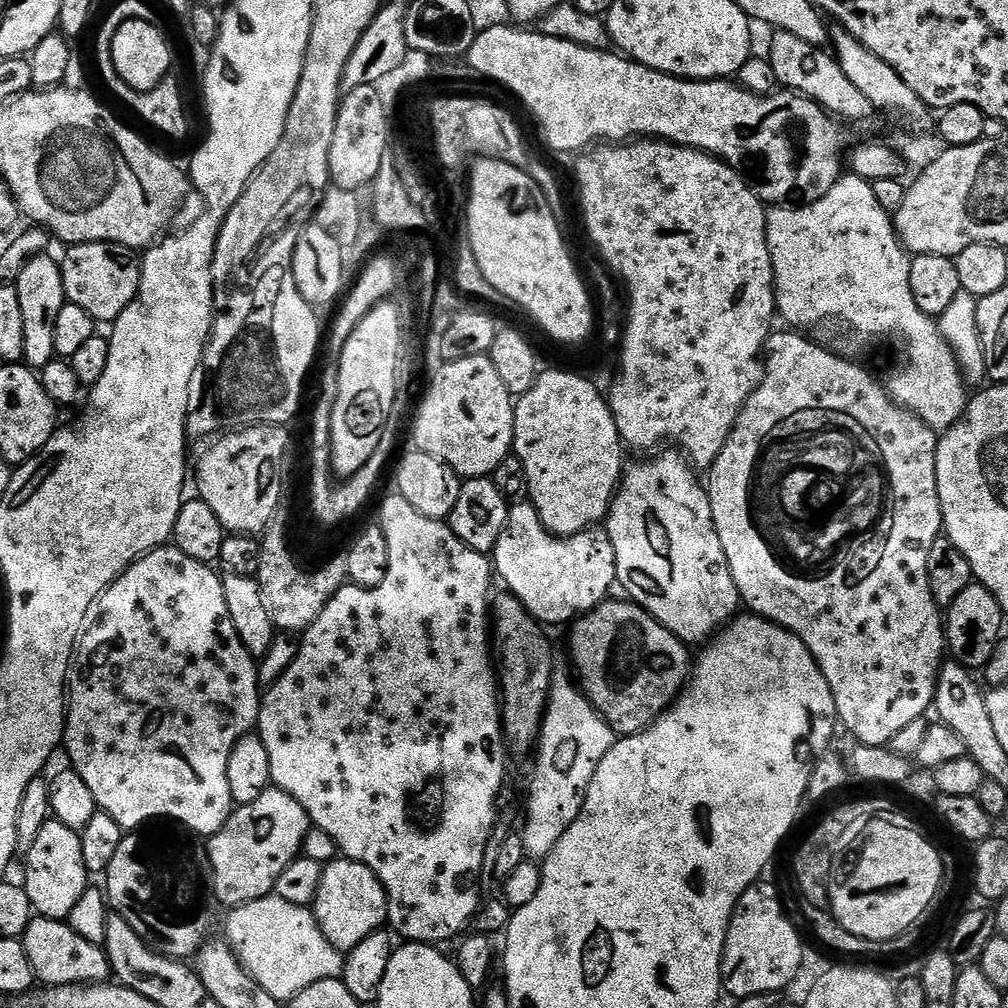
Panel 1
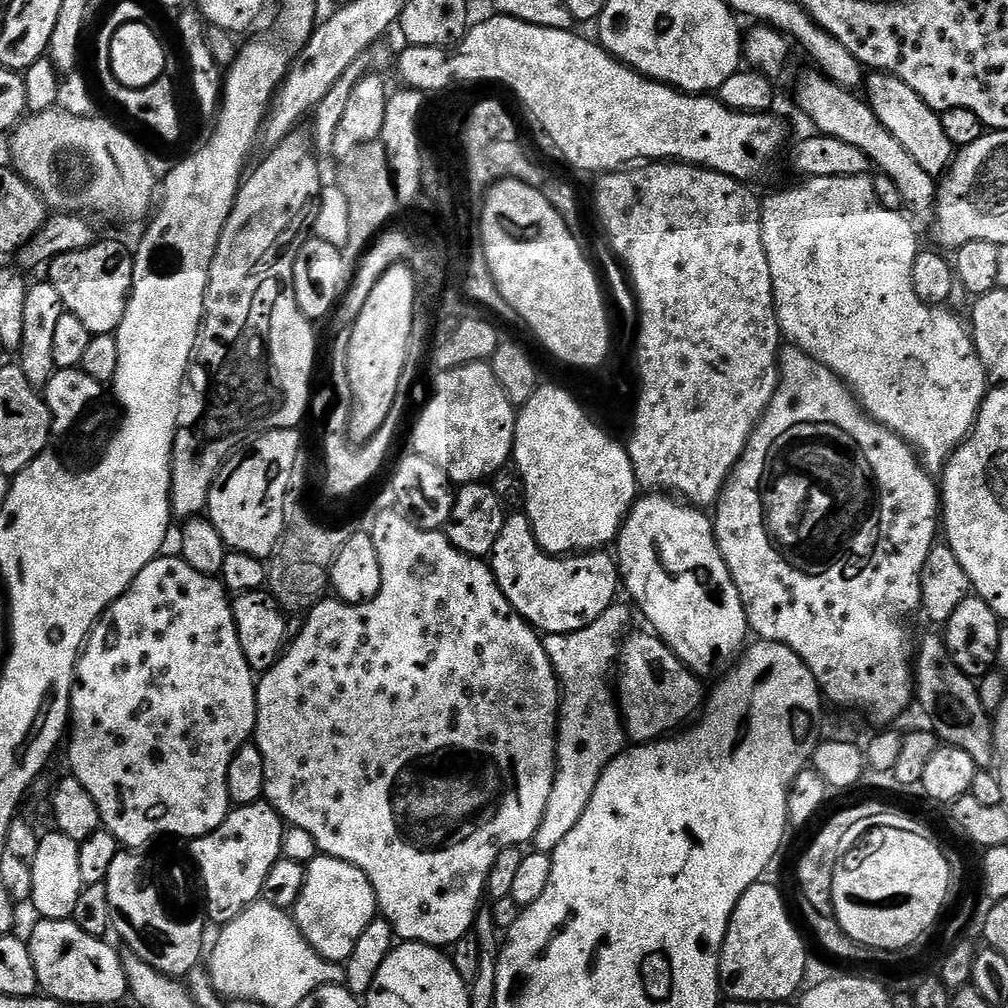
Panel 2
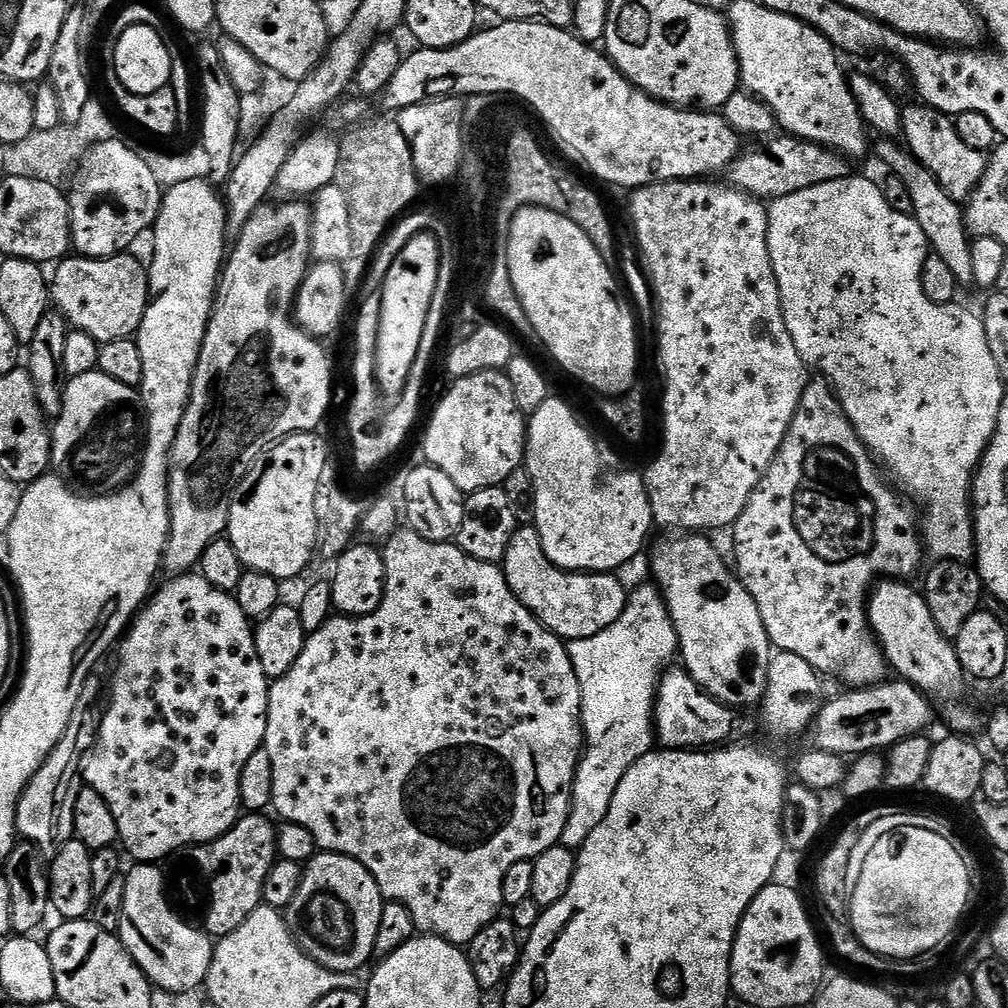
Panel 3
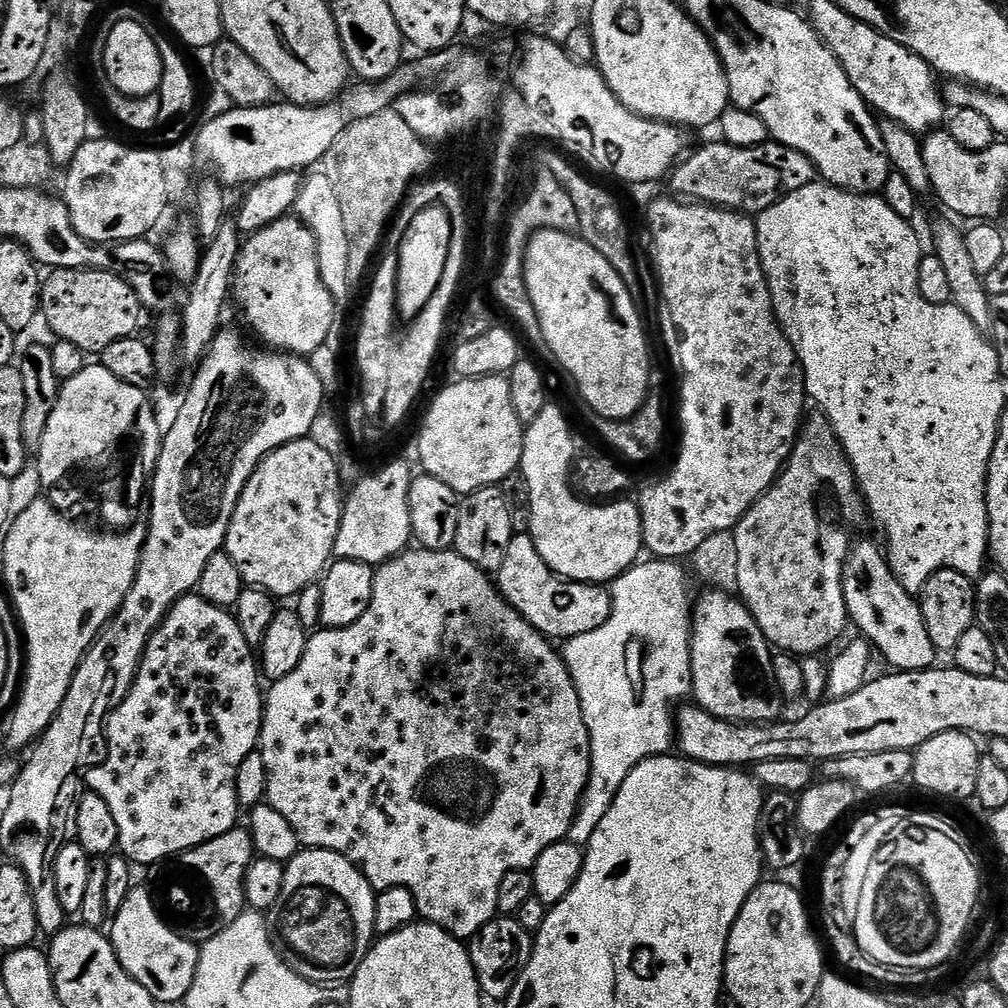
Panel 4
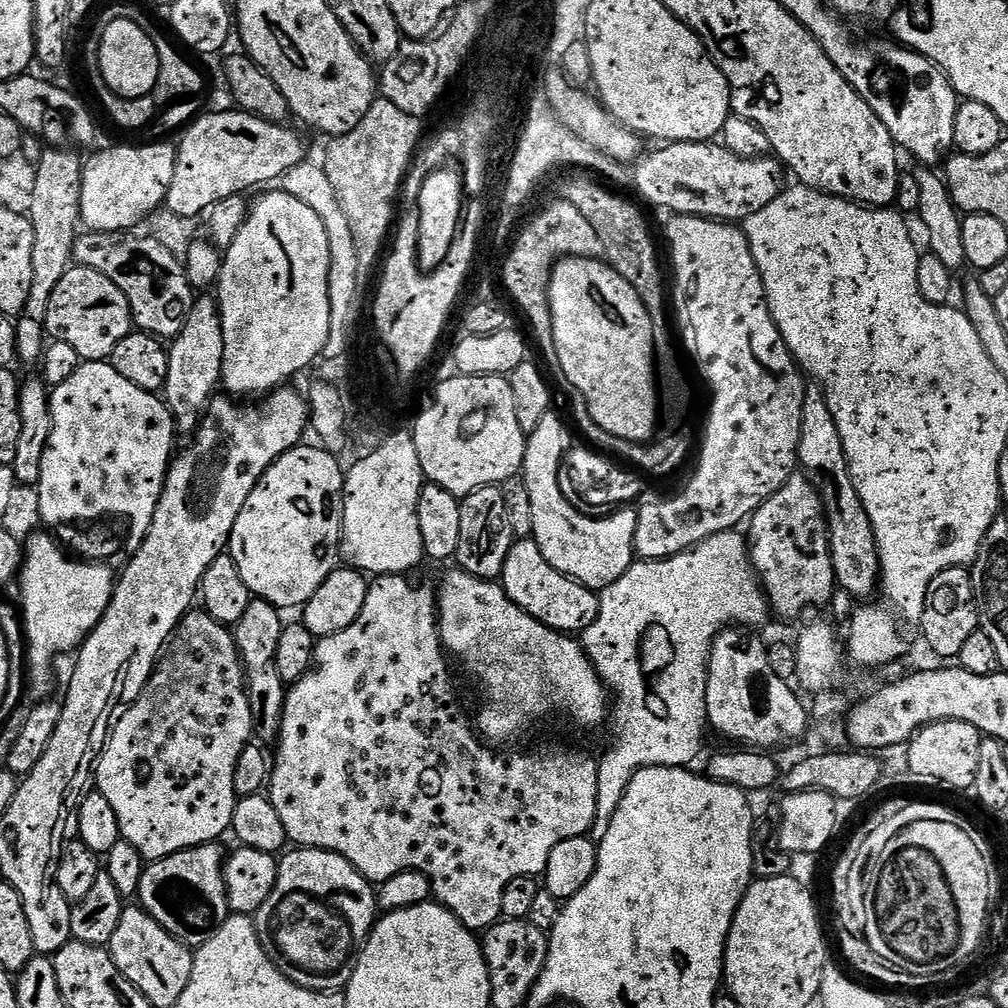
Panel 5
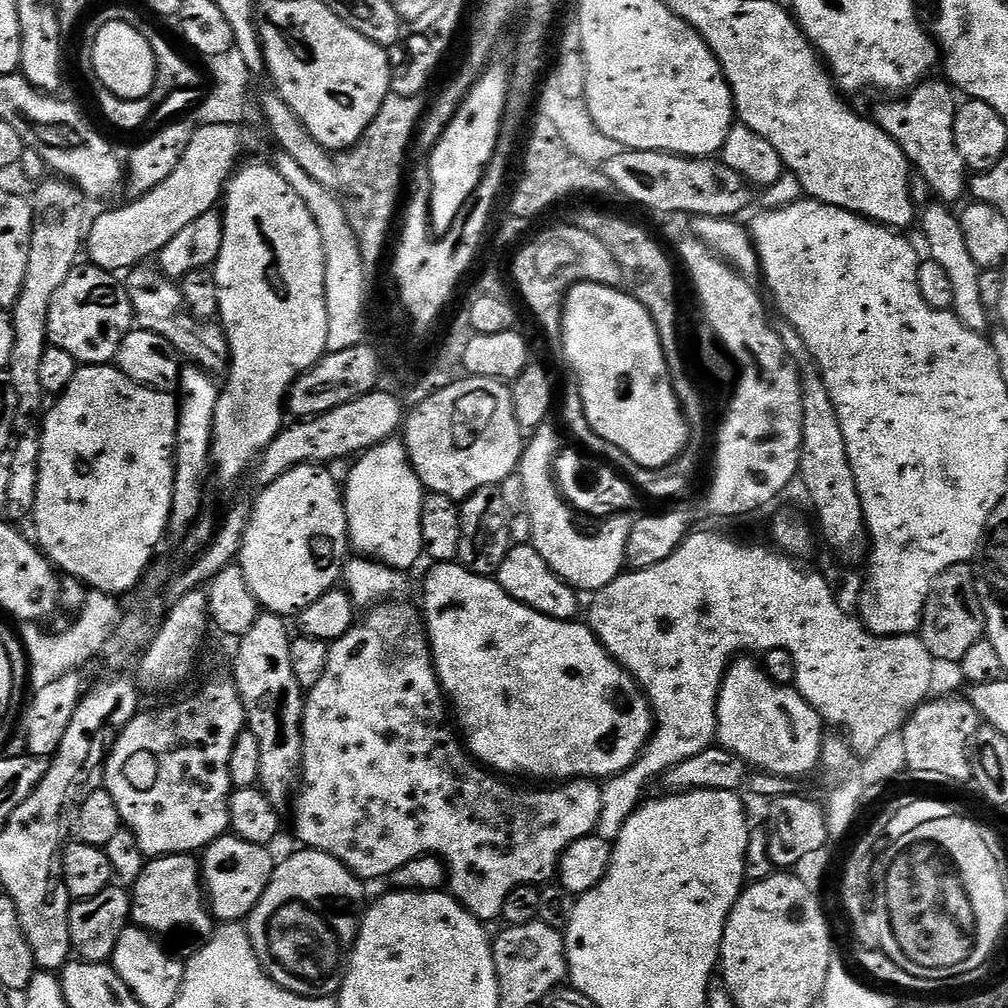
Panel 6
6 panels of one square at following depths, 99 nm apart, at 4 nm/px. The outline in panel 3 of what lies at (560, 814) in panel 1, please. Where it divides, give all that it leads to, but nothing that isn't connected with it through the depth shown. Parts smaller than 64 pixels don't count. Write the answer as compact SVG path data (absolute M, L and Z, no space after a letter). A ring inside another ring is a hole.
M655 586L649 588L632 588L628 597L628 604L622 610L622 614L618 618L618 622L614 622L614 626L610 626L606 630L602 630L598 634L594 634L594 638L582 638L581 640L571 641L567 645L570 662L574 668L574 674L578 678L578 686L580 687L580 727L584 733L584 742L580 754L580 760L576 764L576 776L572 779L571 803L568 809L568 821L564 824L564 832L560 835L560 844L563 847L573 850L579 849L584 844L589 833L592 832L594 826L600 824L608 806L613 798L613 792L618 788L618 782L622 780L626 774L626 770L630 770L630 766L634 766L634 762L638 762L638 758L642 758L646 753L653 751L654 748L654 705L656 702L656 685L661 674L673 663L674 657L678 652L676 642L676 631L672 625L672 619L668 616L668 608L664 604L664 598L660 595L660 589Z

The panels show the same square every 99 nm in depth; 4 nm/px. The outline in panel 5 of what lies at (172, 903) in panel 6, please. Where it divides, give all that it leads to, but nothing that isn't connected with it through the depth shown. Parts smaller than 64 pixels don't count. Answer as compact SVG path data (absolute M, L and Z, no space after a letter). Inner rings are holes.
M219 843L199 844L197 848L187 848L181 852L170 854L161 860L151 861L145 867L138 893L139 907L155 918L163 928L170 929L177 940L183 942L189 949L195 950L202 947L208 940L209 933L191 932L184 928L180 920L172 924L172 908L164 904L168 900L168 891L176 888L179 884L185 884L192 892L197 892L206 903L209 904L208 912L216 919L216 922L223 922L228 919L230 909L228 906L228 895L226 894L226 882L224 881L224 861L226 859L225 849L220 849Z

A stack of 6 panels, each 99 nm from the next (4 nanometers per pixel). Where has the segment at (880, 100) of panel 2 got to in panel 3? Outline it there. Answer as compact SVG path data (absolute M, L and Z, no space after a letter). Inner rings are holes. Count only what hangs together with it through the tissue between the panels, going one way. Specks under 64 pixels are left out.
M923 102L915 103L909 108L905 107L900 118L903 143L912 156L922 162L922 166L926 166L930 174L934 174L938 186L942 186L946 194L950 194L958 202L967 201L984 173L985 153L970 150L970 146L966 146L966 142L958 138L953 117L935 112L930 105Z

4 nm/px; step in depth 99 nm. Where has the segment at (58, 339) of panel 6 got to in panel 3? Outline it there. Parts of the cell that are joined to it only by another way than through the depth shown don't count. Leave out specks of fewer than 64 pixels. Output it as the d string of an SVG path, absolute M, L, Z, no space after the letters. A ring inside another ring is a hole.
M76 254L59 261L55 265L56 273L50 276L50 300L55 311L75 331L90 334L99 345L129 339L139 328L148 308L150 281L145 265L124 255L91 260L89 256Z

